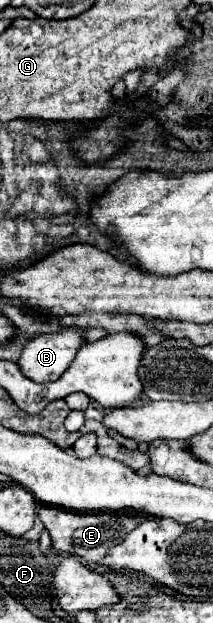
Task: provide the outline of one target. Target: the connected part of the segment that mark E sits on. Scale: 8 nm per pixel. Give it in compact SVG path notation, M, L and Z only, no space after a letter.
M41 506L39 518L43 526L49 530L51 542L59 552L83 556L89 562L103 560L107 556L105 552L109 552L113 544L119 544L119 540L125 534L129 534L139 526L139 516L131 516L131 514L113 514L113 512L81 514L81 512L65 512L63 508L53 508L53 506Z

